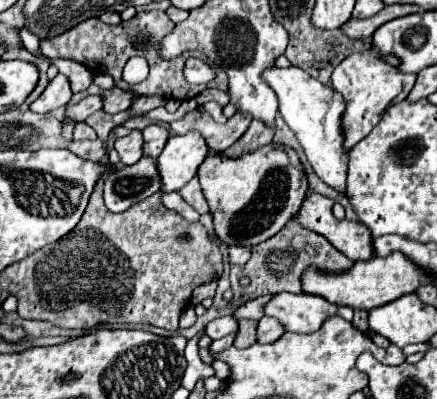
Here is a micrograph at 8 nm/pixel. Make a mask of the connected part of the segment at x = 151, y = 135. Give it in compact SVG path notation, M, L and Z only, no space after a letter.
M157 123L145 127L143 129L143 141L145 141L143 143L143 155L151 157L151 159L159 157L165 143L167 143L167 139L169 139L169 131L165 127L161 127Z

